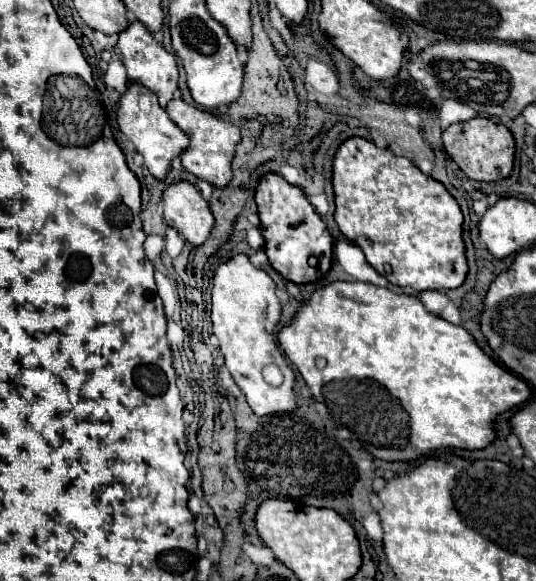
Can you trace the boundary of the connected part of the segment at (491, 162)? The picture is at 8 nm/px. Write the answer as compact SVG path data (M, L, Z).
M475 117L469 121L453 123L443 131L441 139L447 155L473 181L497 181L501 177L507 177L513 169L513 153L515 153L513 135L505 125L493 123L491 119Z

